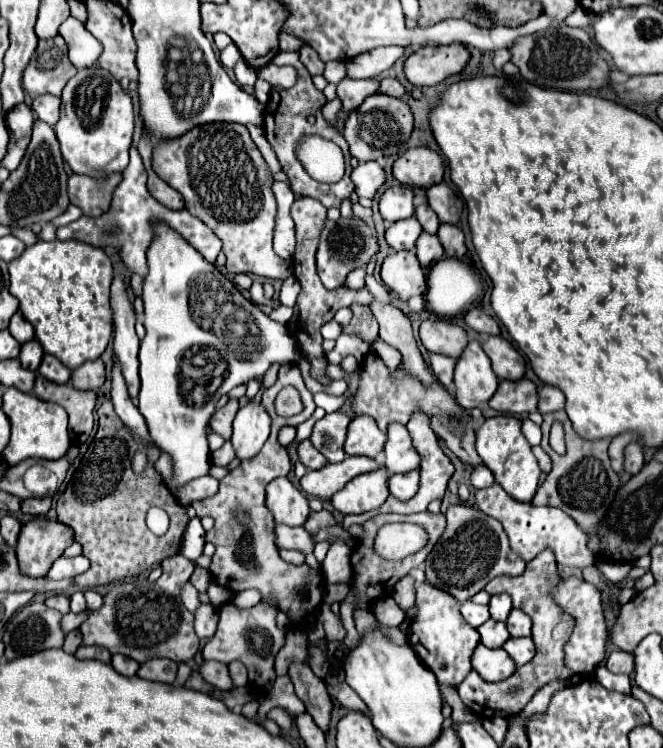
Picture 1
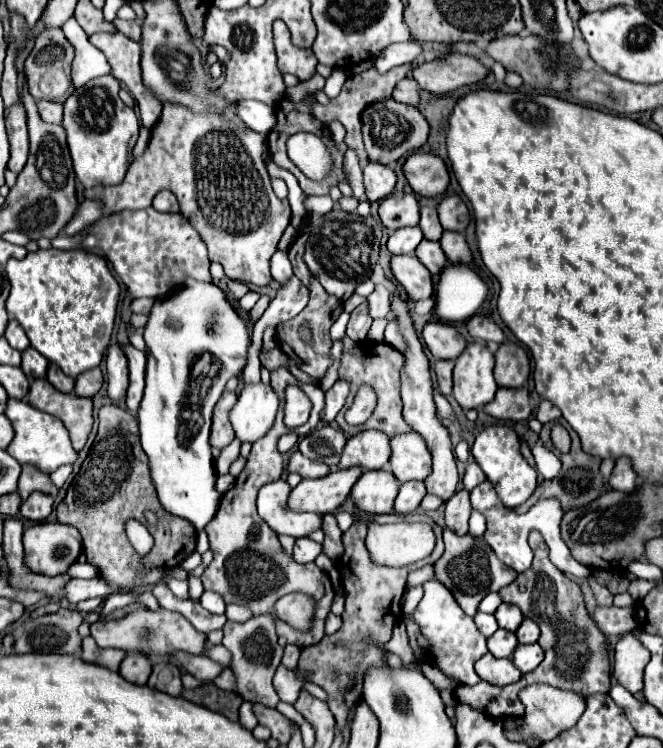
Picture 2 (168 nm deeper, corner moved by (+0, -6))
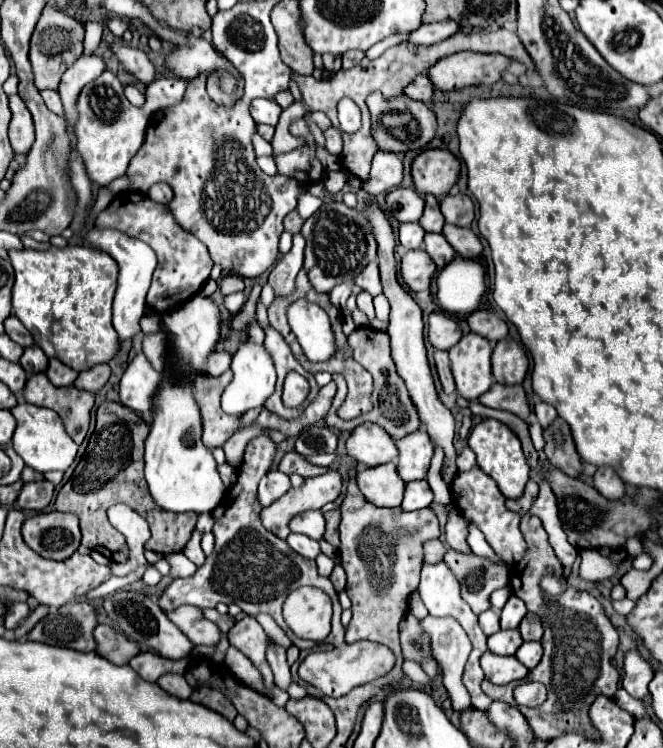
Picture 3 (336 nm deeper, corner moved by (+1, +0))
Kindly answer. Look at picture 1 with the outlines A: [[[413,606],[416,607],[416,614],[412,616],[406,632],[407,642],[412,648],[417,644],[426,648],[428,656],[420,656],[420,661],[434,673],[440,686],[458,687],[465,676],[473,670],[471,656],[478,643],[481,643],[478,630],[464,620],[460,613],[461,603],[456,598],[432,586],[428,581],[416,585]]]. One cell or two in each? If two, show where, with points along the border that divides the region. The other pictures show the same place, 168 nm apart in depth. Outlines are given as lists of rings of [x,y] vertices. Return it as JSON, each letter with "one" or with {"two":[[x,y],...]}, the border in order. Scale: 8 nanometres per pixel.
{"A":"one"}

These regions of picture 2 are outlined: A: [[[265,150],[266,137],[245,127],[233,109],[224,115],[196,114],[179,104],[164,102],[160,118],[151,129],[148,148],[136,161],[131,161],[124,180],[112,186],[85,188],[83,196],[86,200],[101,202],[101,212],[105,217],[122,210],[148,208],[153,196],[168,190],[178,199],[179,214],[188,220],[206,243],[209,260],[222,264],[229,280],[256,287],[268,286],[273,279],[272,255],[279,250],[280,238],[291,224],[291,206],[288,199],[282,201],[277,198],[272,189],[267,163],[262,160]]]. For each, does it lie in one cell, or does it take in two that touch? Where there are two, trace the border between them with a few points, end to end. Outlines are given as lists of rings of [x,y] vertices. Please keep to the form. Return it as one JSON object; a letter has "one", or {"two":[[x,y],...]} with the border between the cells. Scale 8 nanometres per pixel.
{"A":"one"}

